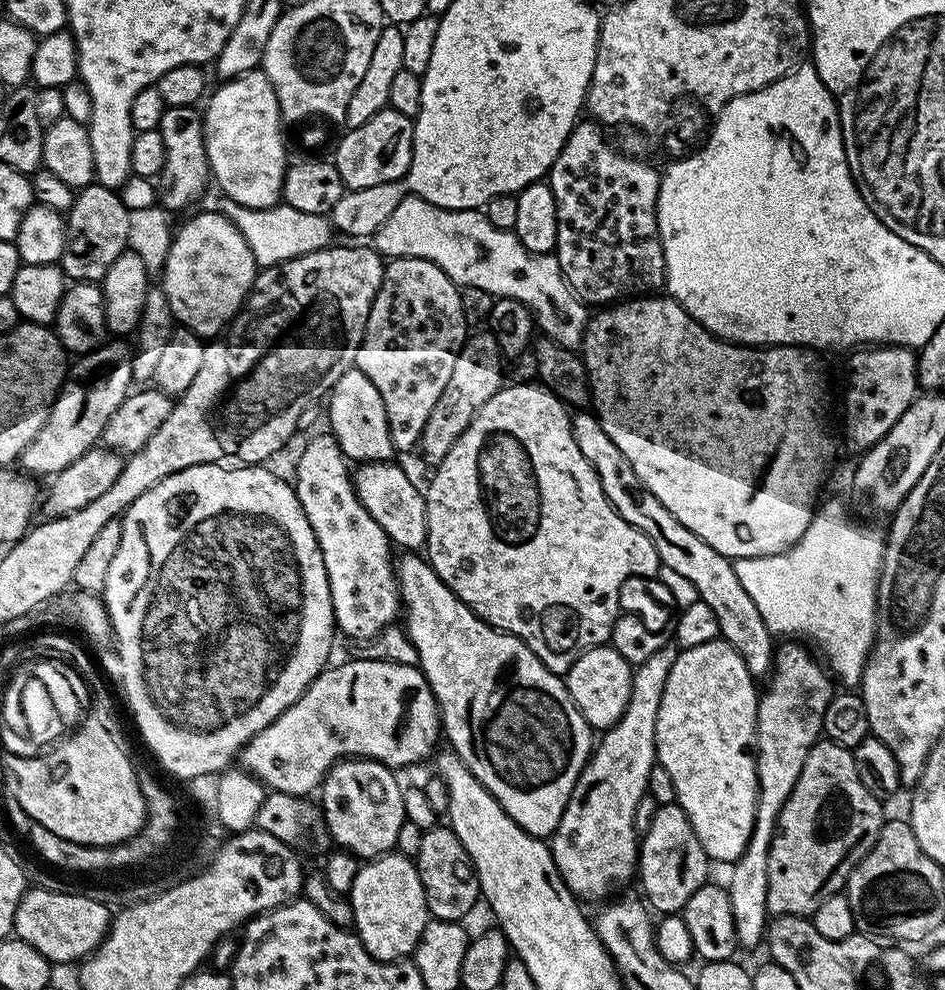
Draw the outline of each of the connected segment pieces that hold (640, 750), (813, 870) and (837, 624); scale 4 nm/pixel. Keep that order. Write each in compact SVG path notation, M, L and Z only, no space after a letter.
M665 643L646 662L635 665L632 674L632 697L626 702L626 710L622 718L599 737L598 743L593 747L588 763L580 772L578 782L572 791L570 802L558 822L556 831L550 837L552 857L571 890L572 895L581 901L603 901L612 883L633 883L638 872L638 833L634 826L634 814L638 810L638 802L648 790L650 770L658 763L656 758L656 723L658 722L658 706L662 702L662 694L666 686L666 678L670 678L670 669L679 658L681 649L675 643Z
M827 738L817 740L810 754L806 754L802 774L798 774L798 782L794 782L794 790L790 790L790 798L786 798L786 806L782 806L778 814L776 833L770 846L766 902L773 917L811 917L826 898L845 891L850 874L872 849L884 824L886 813L880 804L883 803L862 786L852 749L838 746Z
M828 500L824 505L823 504L824 501L815 509L810 526L806 526L806 534L802 534L802 538L792 548L788 548L785 552L779 552L773 556L742 558L741 560L735 561L738 582L742 582L742 586L745 588L746 594L750 594L750 598L754 598L754 606L758 606L758 614L762 614L764 616L766 626L777 637L784 636L780 638L803 638L809 645L817 644L817 646L820 647L821 652L824 654L832 654L835 651L842 651L845 640L848 644L857 644L859 650L862 651L861 655L863 657L868 657L868 655L872 653L873 644L876 643L876 591L878 590L880 571L882 570L882 562L884 561L884 545L886 543L886 536L881 529L879 532L878 529L871 528L868 524L859 524L859 522L856 521L850 513L848 513L849 505L847 503L844 505L840 500Z

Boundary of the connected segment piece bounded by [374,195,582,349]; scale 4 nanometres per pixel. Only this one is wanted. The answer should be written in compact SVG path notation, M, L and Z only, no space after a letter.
M408 195L404 201L398 203L398 208L394 210L392 214L386 219L384 225L378 229L374 235L374 247L381 256L385 258L395 258L397 256L413 256L414 258L422 258L423 260L429 260L438 265L448 277L453 280L457 286L463 287L477 287L481 290L486 290L492 297L503 298L506 300L517 300L522 302L525 306L532 311L535 323L538 325L539 331L543 335L548 336L554 342L558 342L562 346L567 348L579 349L582 344L582 320L580 324L580 308L582 309L581 301L578 299L575 292L568 286L568 281L565 280L563 274L560 273L560 263L555 254L545 255L543 258L536 258L532 265L528 268L528 260L530 260L530 253L524 249L522 242L518 242L515 231L505 230L494 226L489 222L487 216L481 214L476 210L457 210L454 208L439 208L434 206L430 202L426 202L421 196Z

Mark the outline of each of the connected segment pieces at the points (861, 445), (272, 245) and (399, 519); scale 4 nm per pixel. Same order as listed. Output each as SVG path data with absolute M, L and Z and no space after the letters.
M864 346L848 360L848 389L844 392L844 440L863 454L875 446L916 401L920 379L916 373L917 353L911 347Z
M221 195L220 201L214 204L215 211L225 216L234 227L246 238L261 269L273 268L284 260L293 260L311 252L317 252L333 243L334 227L328 216L306 214L306 210L294 210L294 206L278 203L272 208L247 208L230 197Z
M364 462L355 469L356 493L370 510L370 518L386 530L388 539L400 550L420 550L428 543L428 519L426 518L426 496L420 488L396 465L396 462Z

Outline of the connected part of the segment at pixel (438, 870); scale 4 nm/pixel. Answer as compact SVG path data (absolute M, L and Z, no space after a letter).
M451 827L427 829L422 838L422 846L418 846L414 863L420 875L422 890L426 894L429 913L435 919L463 921L463 916L475 906L476 900L478 904L481 899L476 867L466 854L462 842L452 833Z

